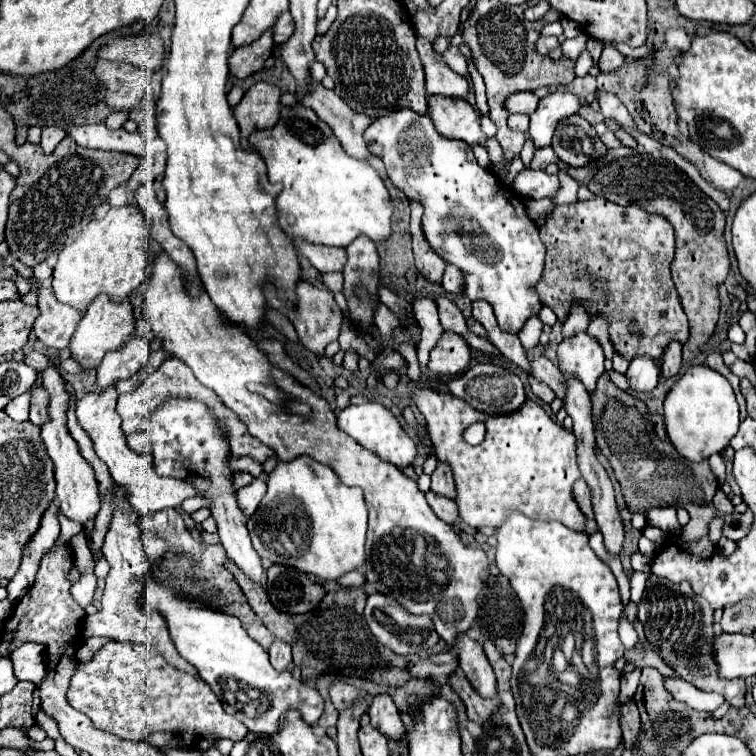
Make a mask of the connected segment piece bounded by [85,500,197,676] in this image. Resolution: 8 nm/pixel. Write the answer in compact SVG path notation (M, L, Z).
M117 500L117 510L115 510L115 516L105 534L105 542L103 542L101 550L103 550L107 562L111 564L111 570L105 578L107 586L105 586L105 594L103 594L103 610L85 618L85 636L87 638L89 636L109 636L113 640L129 640L129 642L153 646L167 660L171 660L171 664L175 664L177 668L183 668L183 672L197 676L197 670L193 670L191 664L179 656L173 642L169 640L169 630L167 630L165 618L159 612L145 610L145 606L143 606L141 594L145 594L145 576L149 572L149 562L143 552L139 516L133 512L129 502Z

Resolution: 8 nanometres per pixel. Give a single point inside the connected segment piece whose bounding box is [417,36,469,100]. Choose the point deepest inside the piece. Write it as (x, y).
(440, 80)

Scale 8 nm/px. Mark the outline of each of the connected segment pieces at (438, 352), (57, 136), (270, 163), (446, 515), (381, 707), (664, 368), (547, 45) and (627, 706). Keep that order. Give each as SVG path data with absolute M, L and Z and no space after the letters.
M443 332L435 348L431 350L429 370L435 376L459 376L469 368L471 362L471 348L467 342L455 332Z
M49 126L41 132L41 148L45 154L51 154L55 150L55 146L65 138L65 132L57 126Z
M299 104L283 106L275 128L253 132L253 136L249 136L249 142L257 148L267 164L269 182L283 184L283 190L277 196L277 216L281 230L289 238L303 238L311 244L323 244L331 248L347 248L361 234L369 236L377 246L391 236L393 202L383 180L367 160L349 156L333 134L331 126L319 120L315 112L309 112L309 108L301 108Z
M427 492L425 494L427 498L427 504L433 508L433 512L443 520L443 522L449 522L453 524L457 520L457 506L455 506L455 500L451 498L445 498L445 496L439 496L435 492Z
M389 694L373 696L373 702L369 706L369 718L371 718L371 726L383 732L385 736L401 740L401 736L405 734L401 714Z
M671 342L663 356L661 356L661 372L663 376L675 376L681 368L681 344L679 342Z
M541 36L539 40L537 40L537 52L541 54L541 56L549 56L549 52L553 50L553 48L557 48L559 46L559 40L555 38L555 36Z
M625 702L619 706L621 710L621 730L623 730L623 742L625 746L633 746L635 740L637 740L637 732L639 732L639 726L641 726L641 718L639 718L639 712L637 712L637 706L635 702Z

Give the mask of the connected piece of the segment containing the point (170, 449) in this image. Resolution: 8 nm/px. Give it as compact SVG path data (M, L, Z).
M169 400L165 402L151 418L151 442L155 456L155 470L159 476L171 476L177 480L191 482L197 490L205 494L205 498L213 498L211 516L217 520L221 546L227 552L227 558L251 580L261 584L265 576L265 568L261 564L261 556L251 544L249 530L245 526L245 516L237 508L235 492L231 488L233 472L229 470L229 450L227 440L223 440L223 428L209 414L209 410L195 400Z

